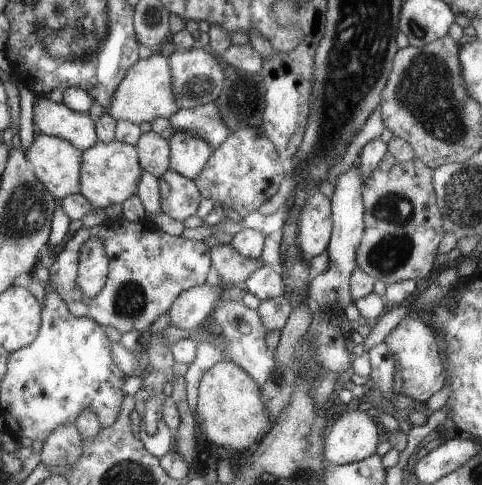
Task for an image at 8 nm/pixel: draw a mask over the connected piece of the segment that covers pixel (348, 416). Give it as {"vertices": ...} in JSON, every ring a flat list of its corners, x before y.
{"vertices":[[362,408,346,412,328,430,323,457,327,465,346,465,368,459,376,453,378,424]]}

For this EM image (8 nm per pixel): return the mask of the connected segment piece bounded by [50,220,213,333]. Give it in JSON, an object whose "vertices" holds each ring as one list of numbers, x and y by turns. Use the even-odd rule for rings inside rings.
{"vertices":[[116,222,111,226,82,228,50,266,51,281,55,290,68,302,78,317,92,318,98,324,115,327,126,333,133,330,147,332,154,320,165,315,171,305,185,291,206,283,212,268,211,247,204,240,194,241,172,236,146,222],[100,238,107,244,112,259,111,274,102,295,92,298,79,285,79,269,84,244]]}

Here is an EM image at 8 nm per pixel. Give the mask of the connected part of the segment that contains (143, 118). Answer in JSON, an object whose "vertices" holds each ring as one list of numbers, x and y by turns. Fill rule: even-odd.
{"vertices":[[152,54,146,60,138,60,133,66,124,82,120,84,112,106,107,111,116,121,130,120,136,125,142,122,152,122,152,120,163,117,170,119,179,111,178,102,175,98,175,92,172,89,170,58,165,58,161,54]]}

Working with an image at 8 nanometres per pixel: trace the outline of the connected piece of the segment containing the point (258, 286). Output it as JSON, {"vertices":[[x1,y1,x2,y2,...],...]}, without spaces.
{"vertices":[[269,265,252,272,245,282,248,287,246,292,258,296,262,301,284,295,287,291,282,274,278,274]]}

